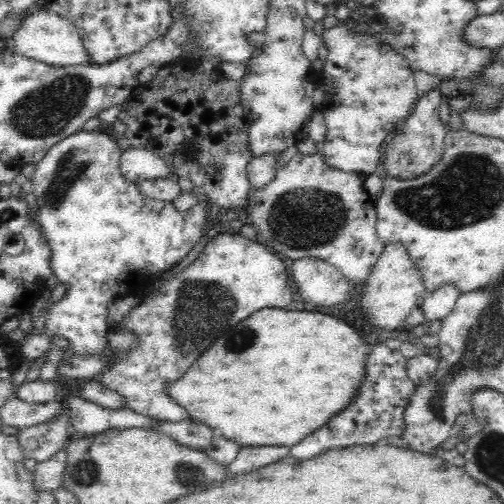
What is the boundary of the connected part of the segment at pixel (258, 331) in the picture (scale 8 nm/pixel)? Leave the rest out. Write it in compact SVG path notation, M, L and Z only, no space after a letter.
M263 308L248 316L246 320L242 320L242 324L236 324L232 330L224 332L214 344L212 348L208 348L208 352L204 352L204 356L200 356L196 360L196 364L174 382L166 382L166 392L176 404L186 409L190 413L190 418L206 424L220 437L237 442L241 447L267 447L267 446L296 446L300 440L304 440L304 436L316 432L318 428L322 428L332 416L336 416L338 412L342 412L344 408L348 408L348 404L358 396L358 388L362 384L365 375L366 358L368 358L369 348L360 338L356 329L351 325L328 316L328 314L320 314L320 312L290 312L290 310L280 310L280 308Z

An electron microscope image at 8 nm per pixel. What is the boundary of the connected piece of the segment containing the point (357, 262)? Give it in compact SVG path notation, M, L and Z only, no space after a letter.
M320 150L310 156L297 153L277 168L274 178L264 188L251 193L249 217L252 226L257 229L260 241L281 258L286 258L287 263L306 257L322 259L336 267L348 281L363 283L385 247L376 235L376 207L372 196L364 189L365 178L362 173L329 168Z

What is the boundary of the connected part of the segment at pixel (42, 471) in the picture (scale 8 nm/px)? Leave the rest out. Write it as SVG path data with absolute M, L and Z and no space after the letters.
M59 450L48 460L39 462L34 473L34 489L36 491L52 491L62 487L64 471L66 468L67 452Z

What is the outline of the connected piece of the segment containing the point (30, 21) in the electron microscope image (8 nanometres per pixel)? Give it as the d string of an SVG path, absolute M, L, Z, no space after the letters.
M47 8L37 10L31 15L25 14L20 20L20 26L14 30L8 44L12 45L13 52L55 67L89 64L90 55L82 44L79 30L68 19L58 16Z

